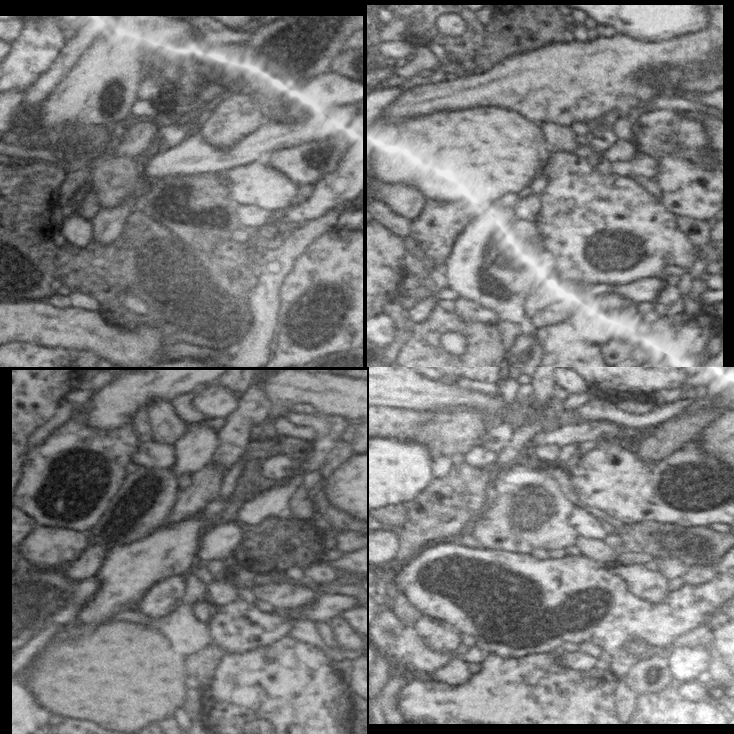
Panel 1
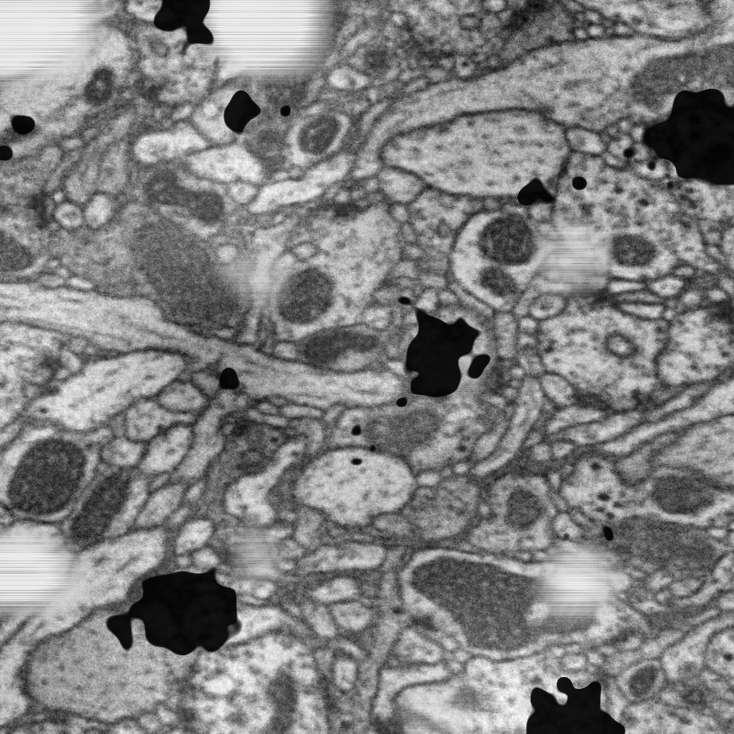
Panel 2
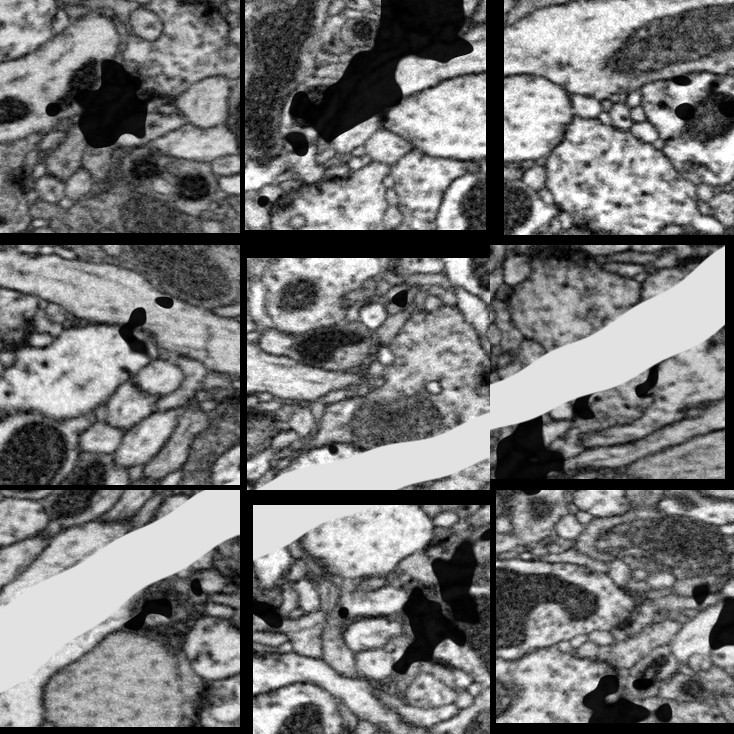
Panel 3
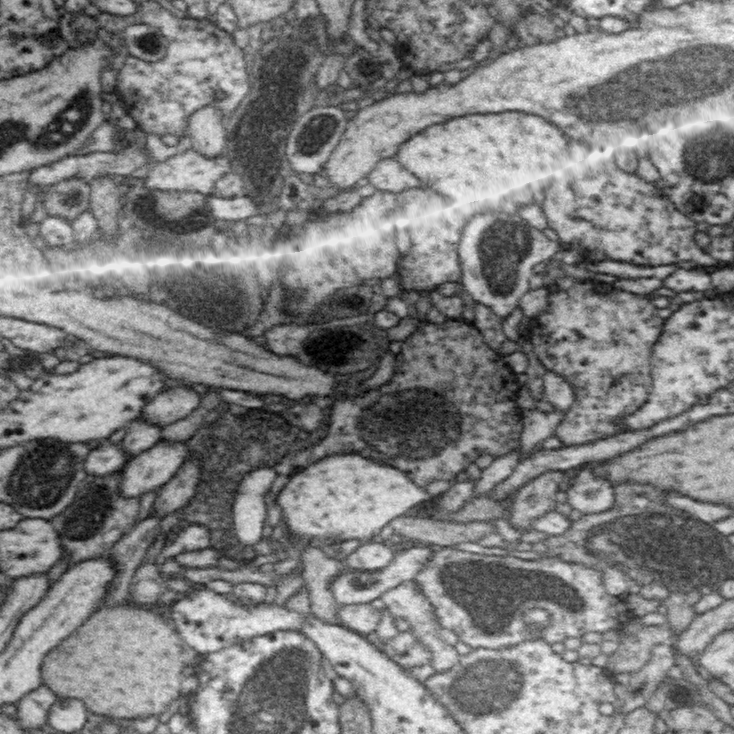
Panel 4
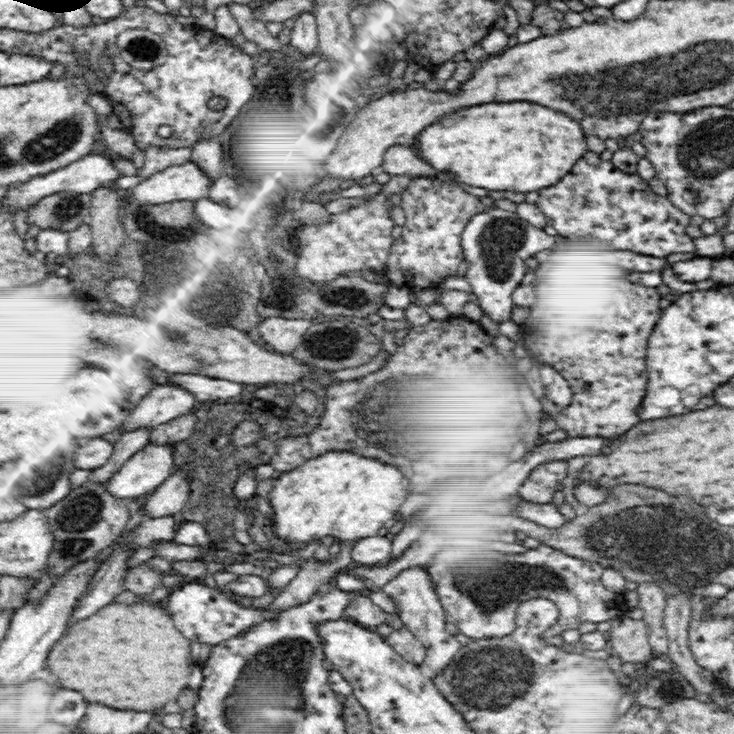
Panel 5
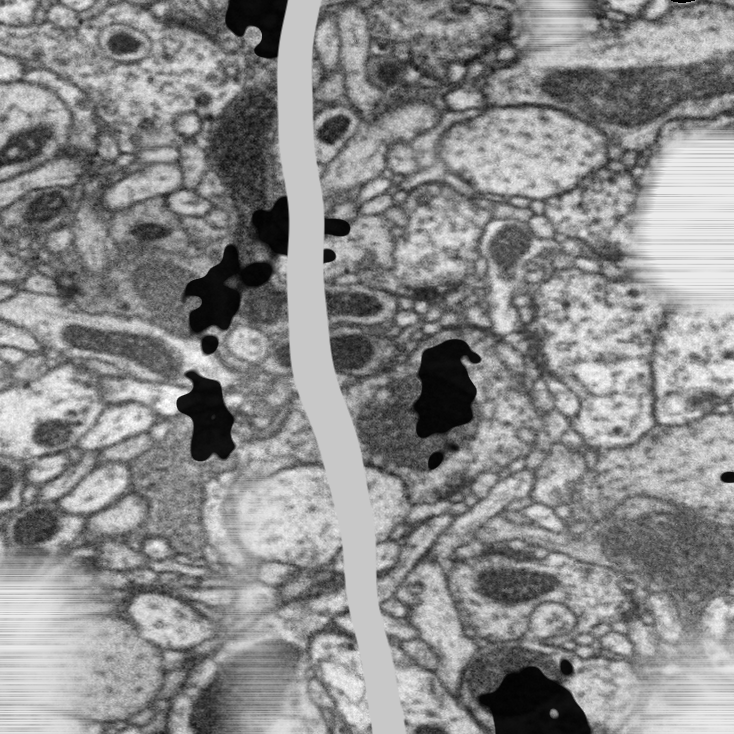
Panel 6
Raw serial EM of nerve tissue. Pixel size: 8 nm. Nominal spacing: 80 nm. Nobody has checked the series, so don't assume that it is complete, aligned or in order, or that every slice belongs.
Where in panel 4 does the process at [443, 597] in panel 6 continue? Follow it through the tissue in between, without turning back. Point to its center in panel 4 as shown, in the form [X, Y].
[406, 603]

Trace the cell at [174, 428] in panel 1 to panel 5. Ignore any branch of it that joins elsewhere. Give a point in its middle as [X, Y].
[130, 442]

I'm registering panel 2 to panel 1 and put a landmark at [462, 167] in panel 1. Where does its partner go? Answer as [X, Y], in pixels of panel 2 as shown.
[484, 165]

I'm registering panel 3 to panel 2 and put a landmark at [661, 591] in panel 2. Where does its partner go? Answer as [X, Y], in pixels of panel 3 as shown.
[669, 583]

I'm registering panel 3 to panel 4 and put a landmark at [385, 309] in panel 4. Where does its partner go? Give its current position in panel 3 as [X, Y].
[374, 307]

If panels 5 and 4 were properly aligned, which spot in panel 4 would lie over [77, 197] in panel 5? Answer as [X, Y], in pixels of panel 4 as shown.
[78, 190]

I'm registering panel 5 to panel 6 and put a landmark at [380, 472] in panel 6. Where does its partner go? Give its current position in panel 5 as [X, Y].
[370, 466]

